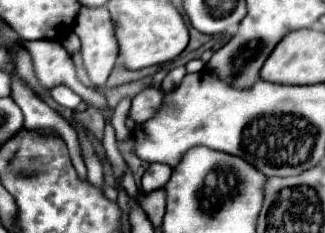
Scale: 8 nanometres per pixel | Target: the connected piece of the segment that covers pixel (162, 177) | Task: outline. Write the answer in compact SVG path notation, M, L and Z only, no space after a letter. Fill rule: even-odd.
M153 163L145 175L143 175L143 181L141 181L141 193L151 193L151 191L157 191L161 187L167 185L167 181L171 179L171 171L167 165L161 165L161 163Z

